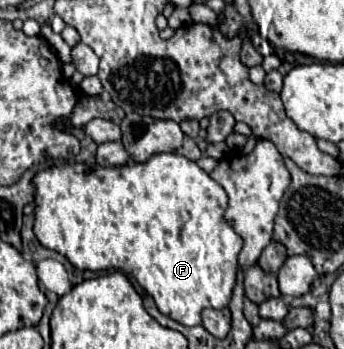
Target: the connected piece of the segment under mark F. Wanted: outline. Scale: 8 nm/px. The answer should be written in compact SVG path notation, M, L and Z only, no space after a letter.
M155 154L153 158L149 158L145 164L137 164L137 162L129 162L121 168L105 168L105 166L87 166L87 164L65 164L65 166L55 166L55 168L47 168L41 170L35 180L35 202L37 202L37 210L35 210L35 236L37 240L51 250L57 250L61 256L65 256L75 268L79 270L121 270L129 276L133 276L143 288L145 292L155 300L157 308L161 314L177 320L183 326L197 326L201 324L201 310L205 308L215 308L221 310L229 304L231 300L231 292L237 280L237 256L241 252L243 240L241 236L233 230L233 226L225 220L225 208L227 208L227 192L223 190L221 184L217 184L205 170L201 170L193 160L181 156L181 154Z

